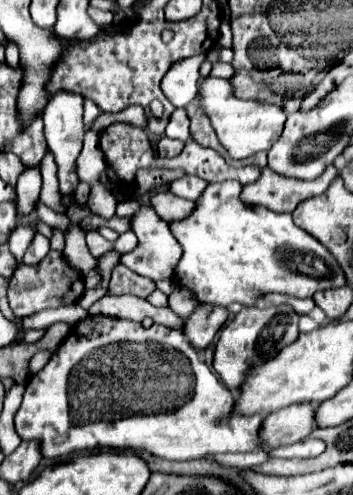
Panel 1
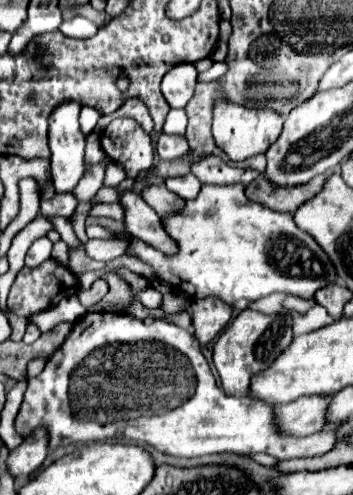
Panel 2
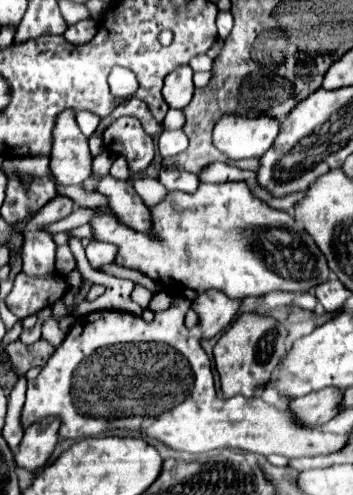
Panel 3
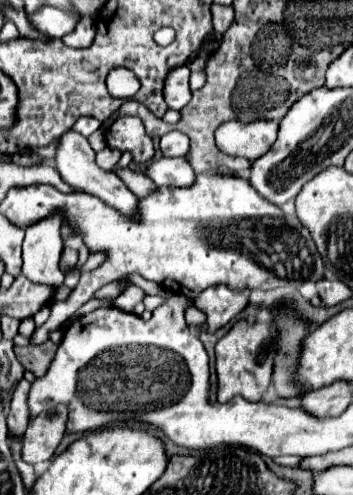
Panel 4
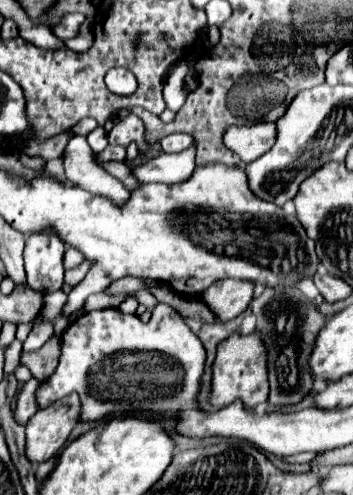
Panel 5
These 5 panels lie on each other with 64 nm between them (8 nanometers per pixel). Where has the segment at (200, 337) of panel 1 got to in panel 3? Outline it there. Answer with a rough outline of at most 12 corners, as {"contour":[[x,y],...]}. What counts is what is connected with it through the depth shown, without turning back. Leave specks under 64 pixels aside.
{"contour":[[206,292],[192,302],[202,338],[214,338],[236,316],[238,300]]}

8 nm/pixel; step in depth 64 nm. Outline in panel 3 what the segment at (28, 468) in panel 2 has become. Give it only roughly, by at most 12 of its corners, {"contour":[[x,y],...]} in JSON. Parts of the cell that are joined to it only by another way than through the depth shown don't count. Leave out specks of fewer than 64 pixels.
{"contour":[[40,420],[24,432],[14,454],[18,468],[34,472],[58,442],[58,420]]}

